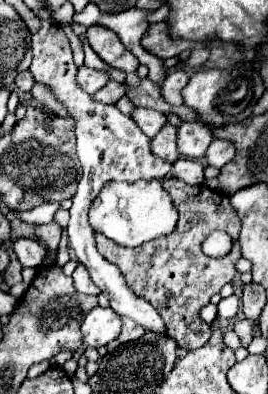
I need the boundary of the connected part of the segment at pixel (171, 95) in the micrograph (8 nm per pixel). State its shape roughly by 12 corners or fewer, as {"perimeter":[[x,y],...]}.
{"perimeter":[[183,69],[169,73],[161,85],[163,99],[179,107],[183,105],[181,89],[189,75]]}

